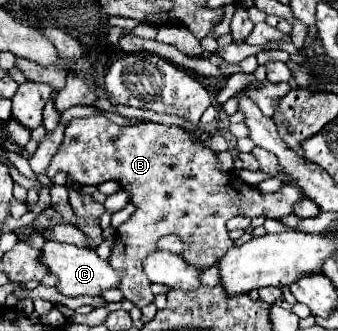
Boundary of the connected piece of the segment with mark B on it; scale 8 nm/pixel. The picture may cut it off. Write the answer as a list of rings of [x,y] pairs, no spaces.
[[[103,115],[87,117],[87,119],[73,119],[67,129],[61,147],[53,155],[49,167],[47,167],[47,177],[55,177],[59,171],[65,171],[73,183],[79,185],[101,185],[107,179],[119,179],[123,189],[131,193],[131,201],[137,205],[137,211],[115,231],[115,247],[111,251],[111,267],[115,271],[123,273],[123,279],[119,281],[117,289],[125,299],[129,299],[135,307],[143,309],[145,305],[153,303],[153,293],[151,293],[151,283],[145,279],[145,273],[141,271],[143,257],[157,247],[157,239],[173,233],[177,235],[185,247],[183,247],[183,259],[193,261],[197,269],[209,269],[213,267],[221,255],[233,247],[233,239],[227,235],[225,223],[235,217],[235,215],[245,215],[245,217],[271,217],[279,219],[289,213],[293,213],[293,205],[303,197],[301,189],[293,185],[283,185],[279,193],[261,193],[259,189],[251,187],[251,195],[241,195],[243,183],[233,175],[233,173],[219,173],[215,169],[215,153],[195,145],[195,141],[181,129],[181,127],[167,127],[159,123],[141,123],[137,127],[121,127],[111,123]]]

